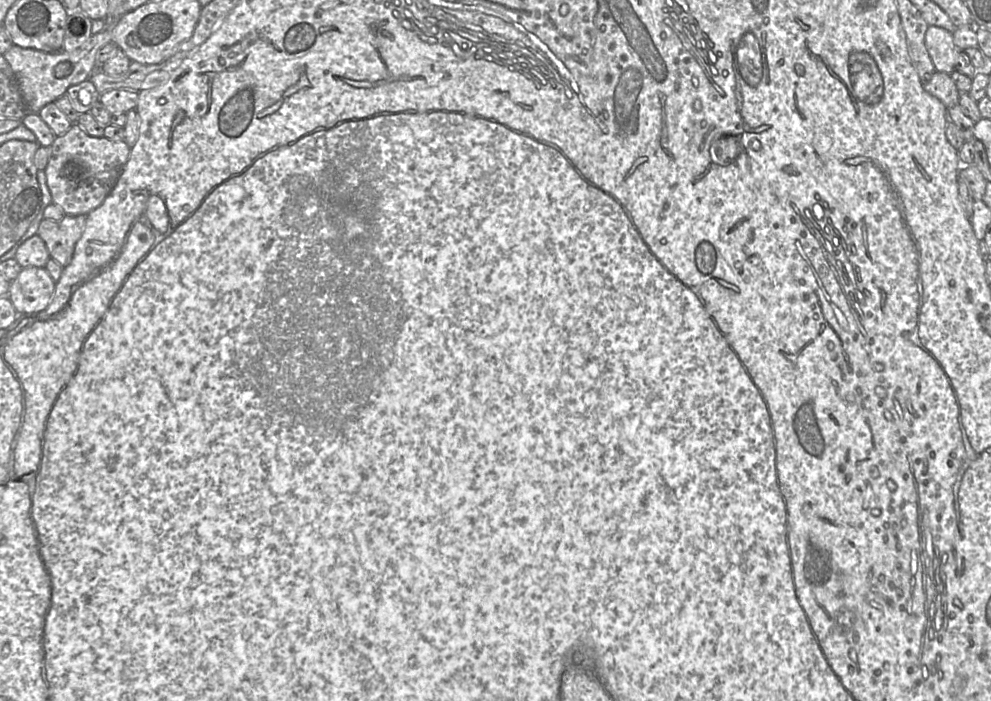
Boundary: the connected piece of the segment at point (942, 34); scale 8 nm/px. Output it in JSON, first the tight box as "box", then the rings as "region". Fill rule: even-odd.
{"box":[925,26,957,74],"region":[[[930,26],[925,34],[925,46],[934,64],[935,71],[951,74],[955,71],[957,49],[952,31]]]}

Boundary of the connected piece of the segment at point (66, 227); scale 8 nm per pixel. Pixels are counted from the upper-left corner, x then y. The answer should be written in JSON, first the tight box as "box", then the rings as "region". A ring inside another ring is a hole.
{"box":[36,215,87,266],"region":[[[65,215],[60,221],[42,219],[36,235],[42,238],[50,259],[67,266],[82,236],[87,215]]]}

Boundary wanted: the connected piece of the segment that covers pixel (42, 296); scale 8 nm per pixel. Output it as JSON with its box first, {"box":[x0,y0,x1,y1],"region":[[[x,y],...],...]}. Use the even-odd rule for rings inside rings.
{"box":[7,267,55,315],"region":[[[27,267],[10,282],[7,297],[19,315],[35,315],[49,306],[55,286],[44,267]]]}

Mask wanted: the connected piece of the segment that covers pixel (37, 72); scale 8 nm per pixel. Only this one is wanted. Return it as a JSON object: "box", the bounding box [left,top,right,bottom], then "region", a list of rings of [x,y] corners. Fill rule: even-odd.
{"box":[4,30,111,113],"region":[[[104,30],[92,35],[80,48],[72,52],[46,53],[31,48],[12,46],[4,57],[14,73],[28,112],[38,113],[45,105],[65,95],[71,86],[88,80],[97,70],[98,51],[110,42],[111,33]]]}

